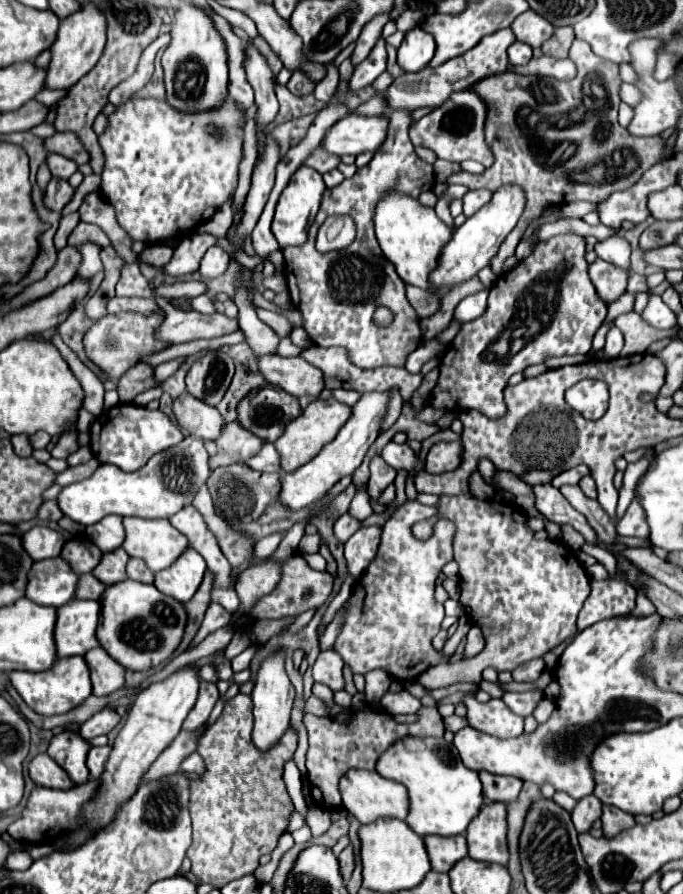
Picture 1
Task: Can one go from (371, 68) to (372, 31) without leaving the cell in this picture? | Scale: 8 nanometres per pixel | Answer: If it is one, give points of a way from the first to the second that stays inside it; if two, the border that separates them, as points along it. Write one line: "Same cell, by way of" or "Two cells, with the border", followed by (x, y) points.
Two cells, with the border (354, 67), (361, 64), (369, 56), (378, 39), (382, 38)

